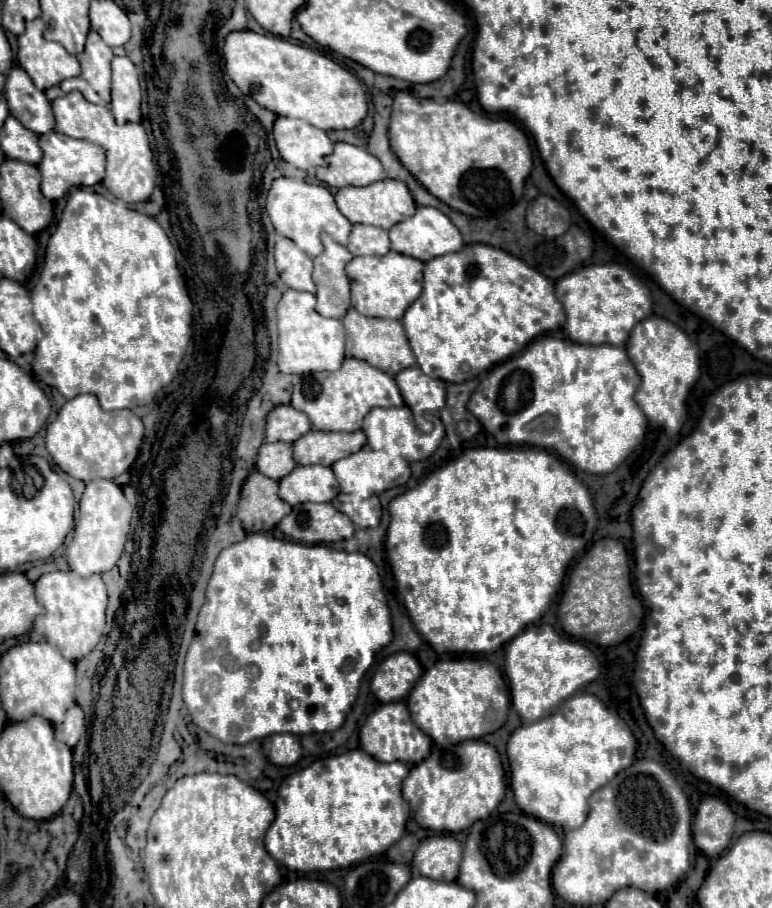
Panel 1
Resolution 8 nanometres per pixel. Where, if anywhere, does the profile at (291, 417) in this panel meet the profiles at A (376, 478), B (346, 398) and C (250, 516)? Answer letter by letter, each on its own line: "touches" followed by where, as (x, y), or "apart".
A: apart
B: touches (305, 414)
C: apart

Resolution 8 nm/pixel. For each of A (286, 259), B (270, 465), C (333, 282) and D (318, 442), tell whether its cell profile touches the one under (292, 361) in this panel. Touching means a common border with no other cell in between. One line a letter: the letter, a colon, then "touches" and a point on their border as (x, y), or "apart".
A: touches (301, 290)
B: apart
C: touches (324, 315)
D: apart

